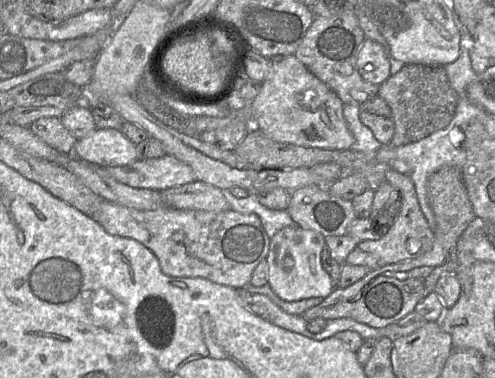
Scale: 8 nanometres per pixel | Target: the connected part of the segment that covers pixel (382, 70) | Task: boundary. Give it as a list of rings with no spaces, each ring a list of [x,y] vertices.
[[[366,39],[359,49],[356,67],[360,76],[377,86],[390,76],[390,61],[386,48],[379,42]]]

